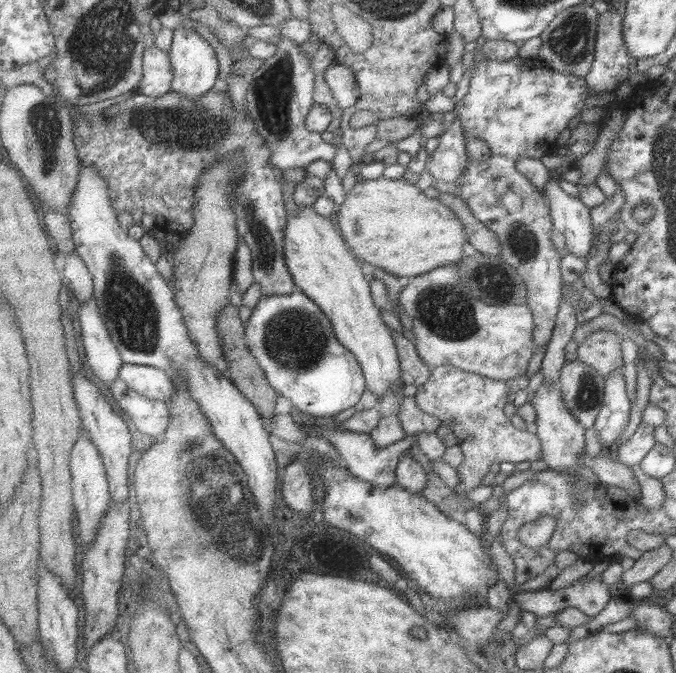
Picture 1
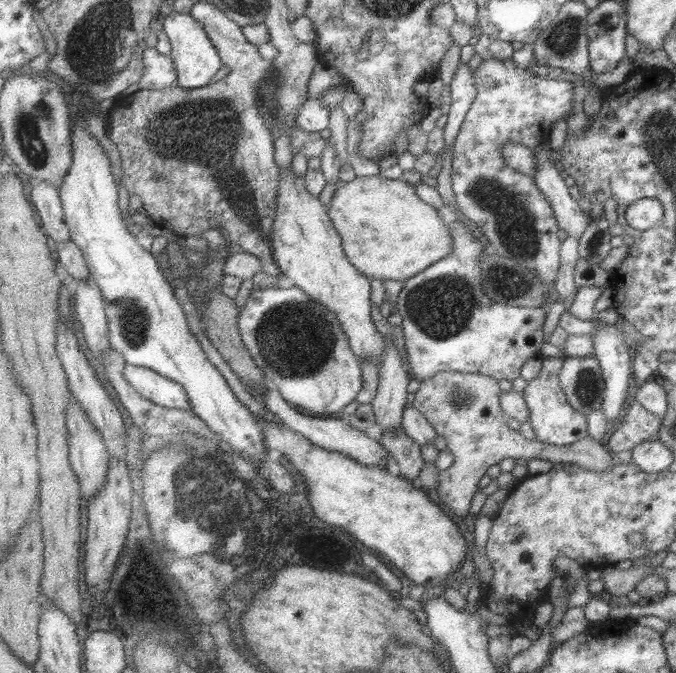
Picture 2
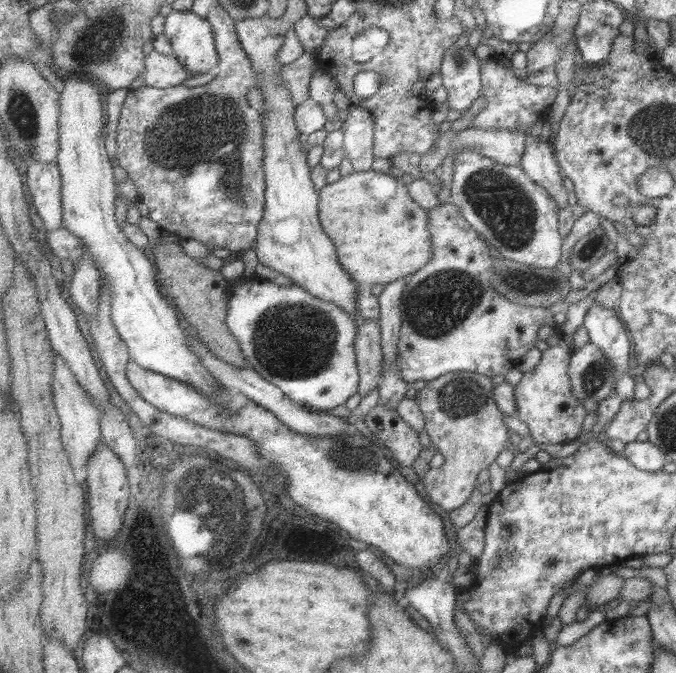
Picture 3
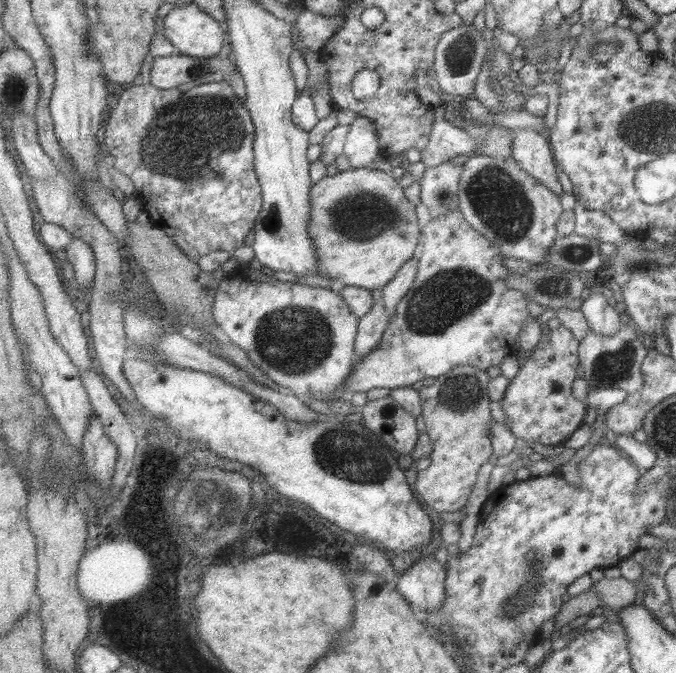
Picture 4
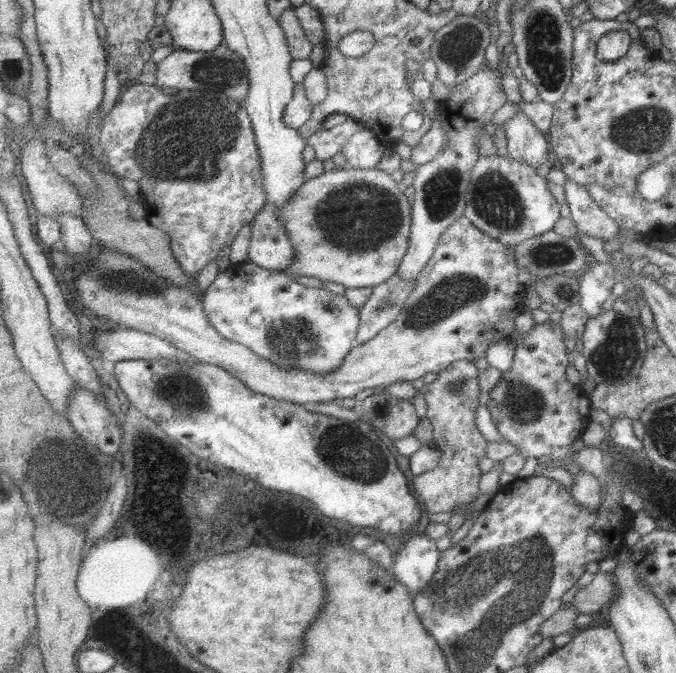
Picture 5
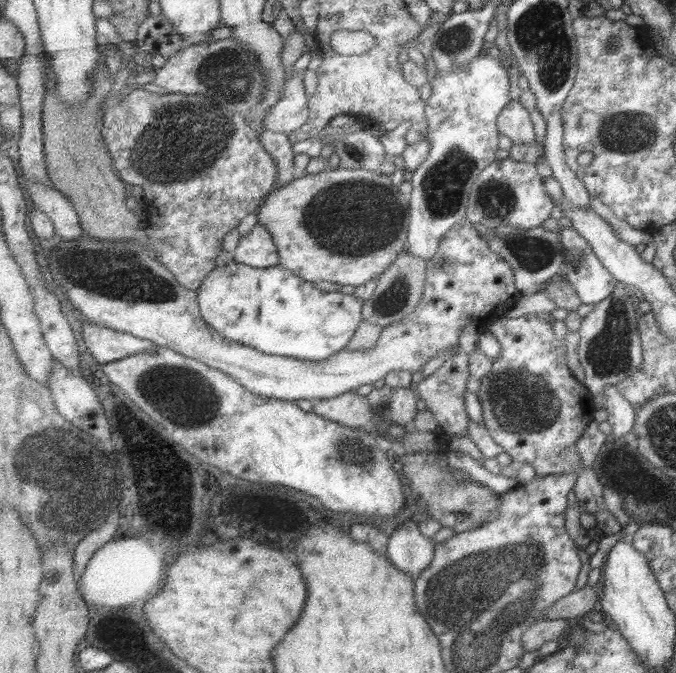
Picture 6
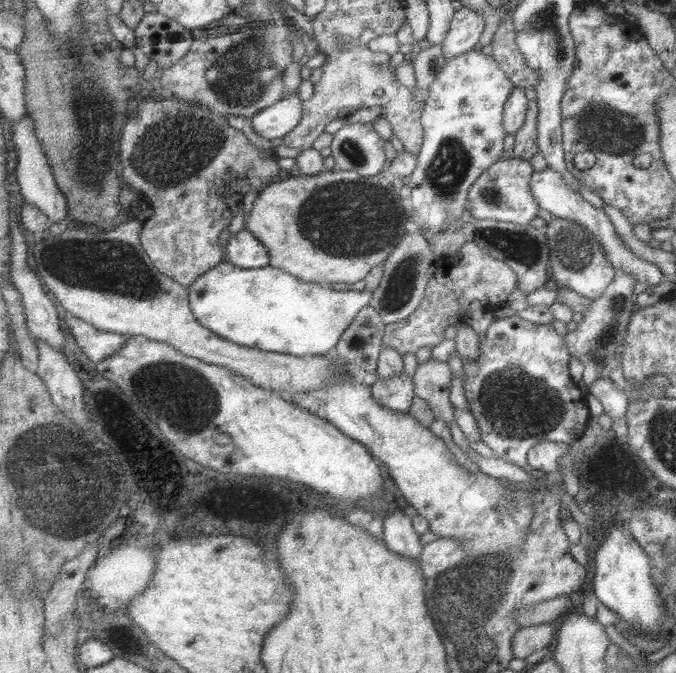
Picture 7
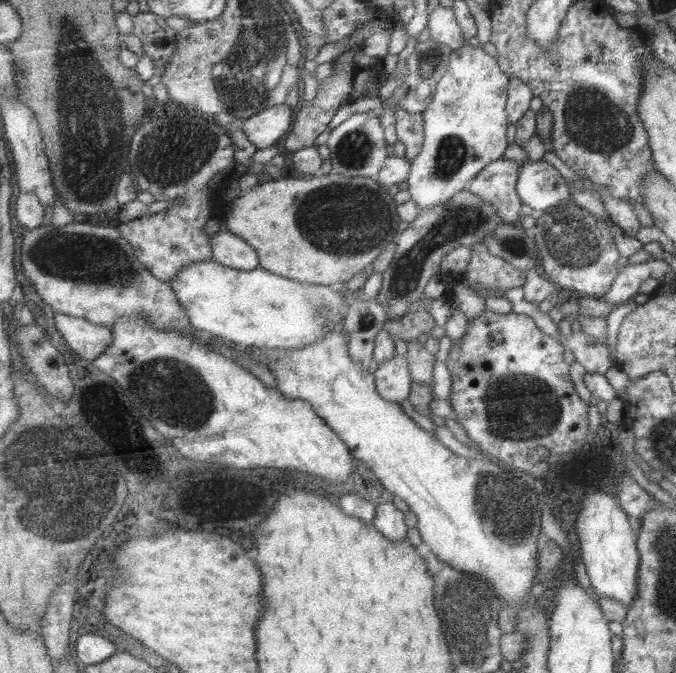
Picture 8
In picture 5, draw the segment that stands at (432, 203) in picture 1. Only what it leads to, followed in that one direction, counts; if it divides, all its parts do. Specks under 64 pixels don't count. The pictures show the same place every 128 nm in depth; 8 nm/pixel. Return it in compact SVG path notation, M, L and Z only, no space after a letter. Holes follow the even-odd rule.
M347 165L343 168L331 170L331 172L325 172L321 176L312 179L307 178L305 184L303 184L303 186L295 192L295 196L289 200L289 204L285 204L285 206L279 210L279 219L285 223L287 233L289 233L291 241L293 241L293 245L295 245L295 253L297 253L297 256L295 256L297 257L297 260L295 260L295 262L291 264L291 267L285 271L291 275L316 277L321 282L326 281L330 286L333 286L336 289L344 289L346 287L375 288L379 286L379 284L387 283L392 278L391 276L397 274L410 247L413 228L412 208L412 198L407 197L407 194L403 193L401 183L395 182L393 176L378 168L363 170L363 168L355 168Z

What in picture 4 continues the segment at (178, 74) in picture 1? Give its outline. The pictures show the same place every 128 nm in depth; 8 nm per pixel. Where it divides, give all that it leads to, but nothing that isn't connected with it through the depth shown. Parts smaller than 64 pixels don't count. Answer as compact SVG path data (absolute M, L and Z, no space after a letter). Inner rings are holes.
M195 2L170 11L163 34L181 54L197 59L219 56L227 38L225 26Z

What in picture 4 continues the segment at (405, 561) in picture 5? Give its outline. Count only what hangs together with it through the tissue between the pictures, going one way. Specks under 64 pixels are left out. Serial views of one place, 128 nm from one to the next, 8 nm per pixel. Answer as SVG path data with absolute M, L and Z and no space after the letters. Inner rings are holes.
M434 556L421 558L400 575L398 591L423 613L439 611L447 598L446 568Z

